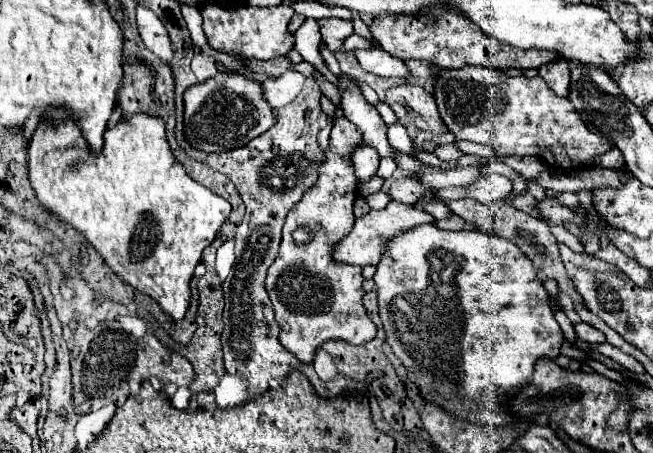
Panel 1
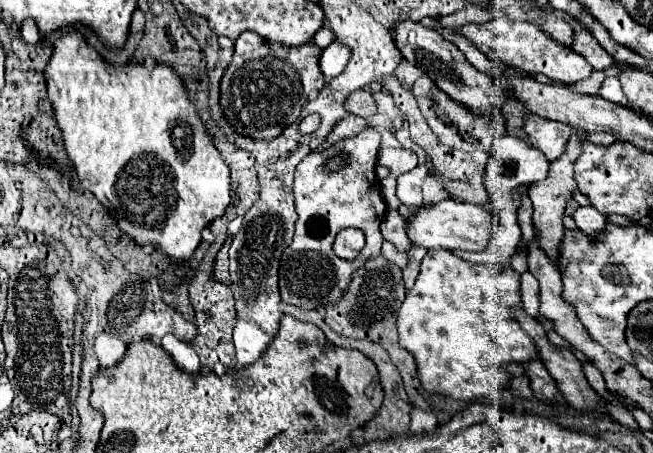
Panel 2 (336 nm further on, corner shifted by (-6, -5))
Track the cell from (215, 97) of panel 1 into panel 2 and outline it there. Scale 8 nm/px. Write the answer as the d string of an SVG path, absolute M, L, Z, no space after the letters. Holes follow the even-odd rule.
M241 33L235 41L233 61L221 79L219 107L235 133L251 139L275 139L285 127L295 123L311 91L319 91L325 79L319 71L319 55L311 41L297 49L265 45L257 33Z

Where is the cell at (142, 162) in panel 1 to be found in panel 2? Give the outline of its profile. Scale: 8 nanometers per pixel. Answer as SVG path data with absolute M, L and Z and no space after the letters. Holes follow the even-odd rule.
M69 33L55 41L45 79L55 121L81 187L101 201L135 245L153 247L173 265L189 259L201 243L203 227L225 213L231 189L229 167L207 135L175 71L165 65L155 65L151 71L145 65L107 65L79 33Z

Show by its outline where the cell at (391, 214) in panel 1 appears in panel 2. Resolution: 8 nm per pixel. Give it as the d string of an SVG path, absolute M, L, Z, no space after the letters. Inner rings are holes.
M443 199L437 205L417 207L413 217L407 219L407 237L413 245L425 249L461 249L461 251L483 251L489 247L493 233L497 229L497 217L481 205L459 203L453 199Z

